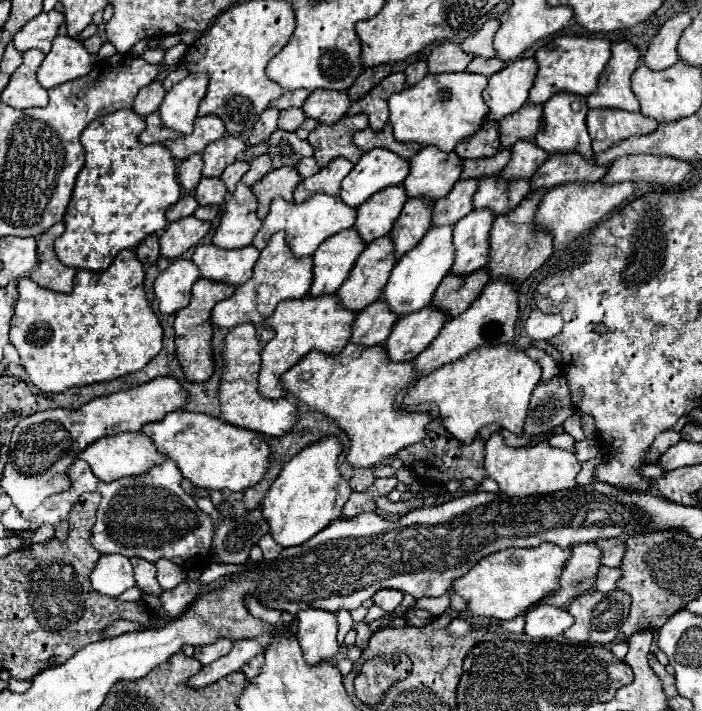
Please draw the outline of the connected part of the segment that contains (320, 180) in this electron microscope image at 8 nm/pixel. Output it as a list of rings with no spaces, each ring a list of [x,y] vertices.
[[[336,158],[332,160],[326,168],[322,168],[318,174],[302,180],[294,192],[294,200],[296,204],[304,202],[306,198],[318,194],[318,192],[324,192],[324,194],[330,194],[330,196],[338,196],[340,192],[340,182],[350,174],[350,170],[354,168],[354,164],[346,158]]]

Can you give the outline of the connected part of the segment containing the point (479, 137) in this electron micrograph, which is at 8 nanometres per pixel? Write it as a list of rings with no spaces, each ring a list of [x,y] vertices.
[[[486,120],[486,124],[482,126],[482,130],[478,134],[474,134],[472,138],[460,142],[454,152],[462,158],[462,160],[468,160],[468,158],[490,158],[498,152],[498,122],[492,122],[492,120]]]

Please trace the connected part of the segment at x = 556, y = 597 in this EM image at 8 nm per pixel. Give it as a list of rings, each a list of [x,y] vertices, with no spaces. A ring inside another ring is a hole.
[[[596,544],[574,546],[570,558],[566,560],[562,576],[560,576],[560,588],[554,594],[550,594],[550,596],[542,598],[540,602],[536,602],[534,606],[530,606],[526,612],[534,610],[536,606],[542,606],[542,604],[568,606],[572,602],[572,598],[592,590],[598,568],[600,568],[600,550],[596,548]]]

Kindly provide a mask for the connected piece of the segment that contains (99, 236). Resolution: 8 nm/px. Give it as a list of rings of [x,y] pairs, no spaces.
[[[118,110],[96,118],[80,134],[80,142],[86,150],[86,164],[80,170],[70,204],[64,214],[64,234],[54,242],[56,256],[64,266],[86,268],[86,270],[106,270],[114,256],[124,248],[136,248],[146,236],[166,228],[166,208],[178,202],[182,188],[176,180],[176,166],[172,154],[166,146],[144,146],[138,142],[138,134],[146,128],[144,118],[134,110]]]

